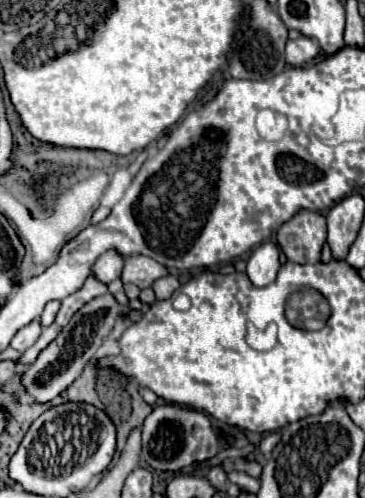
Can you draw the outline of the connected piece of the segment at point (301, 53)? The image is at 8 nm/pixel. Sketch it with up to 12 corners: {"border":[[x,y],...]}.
{"border":[[300,35],[286,43],[286,61],[302,67],[318,55],[318,43]]}

